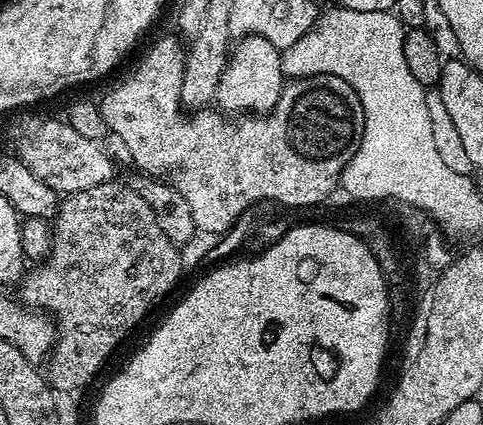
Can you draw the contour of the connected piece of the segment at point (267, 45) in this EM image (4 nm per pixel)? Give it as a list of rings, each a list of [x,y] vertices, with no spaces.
[[[247,35],[233,44],[214,97],[217,106],[226,113],[265,113],[280,101],[283,86],[280,48],[259,35]]]

